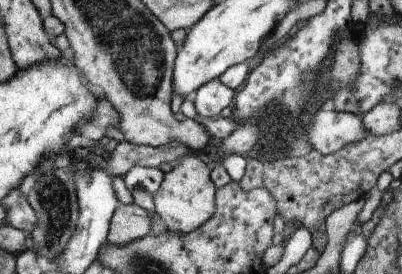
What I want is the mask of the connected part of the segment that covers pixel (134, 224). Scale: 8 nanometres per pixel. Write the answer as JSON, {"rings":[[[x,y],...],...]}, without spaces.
{"rings":[[[121,204],[121,208],[115,212],[111,220],[109,244],[125,246],[135,240],[141,240],[153,232],[153,222],[155,222],[153,212],[147,212],[137,204],[131,206]]]}

